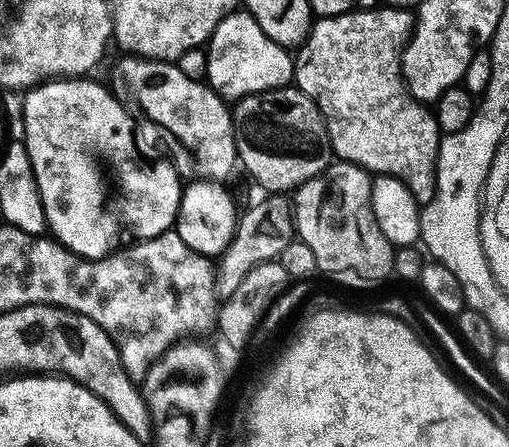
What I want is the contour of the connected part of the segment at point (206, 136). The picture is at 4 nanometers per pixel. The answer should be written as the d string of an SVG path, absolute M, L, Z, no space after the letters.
M130 54L117 66L117 76L127 76L143 100L143 108L159 120L157 126L171 128L203 164L203 173L211 173L211 180L223 182L234 168L237 168L235 154L235 135L231 125L232 109L222 96L217 95L204 81L194 80L181 74L178 63L170 60L145 60Z

